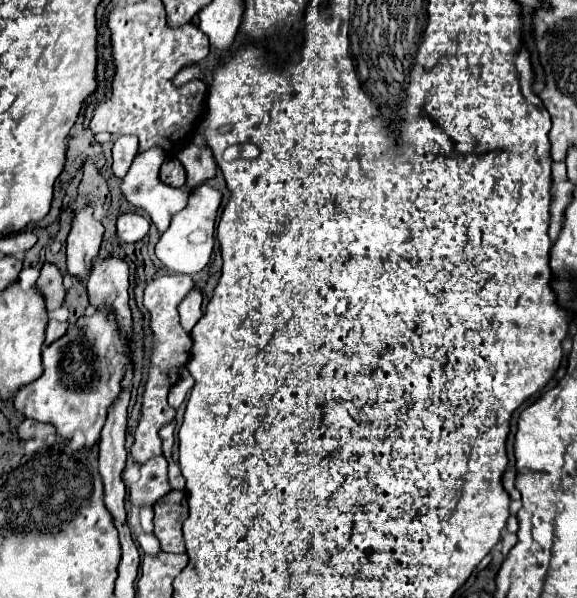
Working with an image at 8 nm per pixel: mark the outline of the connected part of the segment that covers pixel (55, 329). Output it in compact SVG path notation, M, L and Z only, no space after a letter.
M49 319L49 323L47 323L47 337L45 337L45 343L49 345L49 343L53 343L55 339L59 339L59 337L63 337L65 335L65 331L67 331L67 321L65 323L59 323L57 319Z

